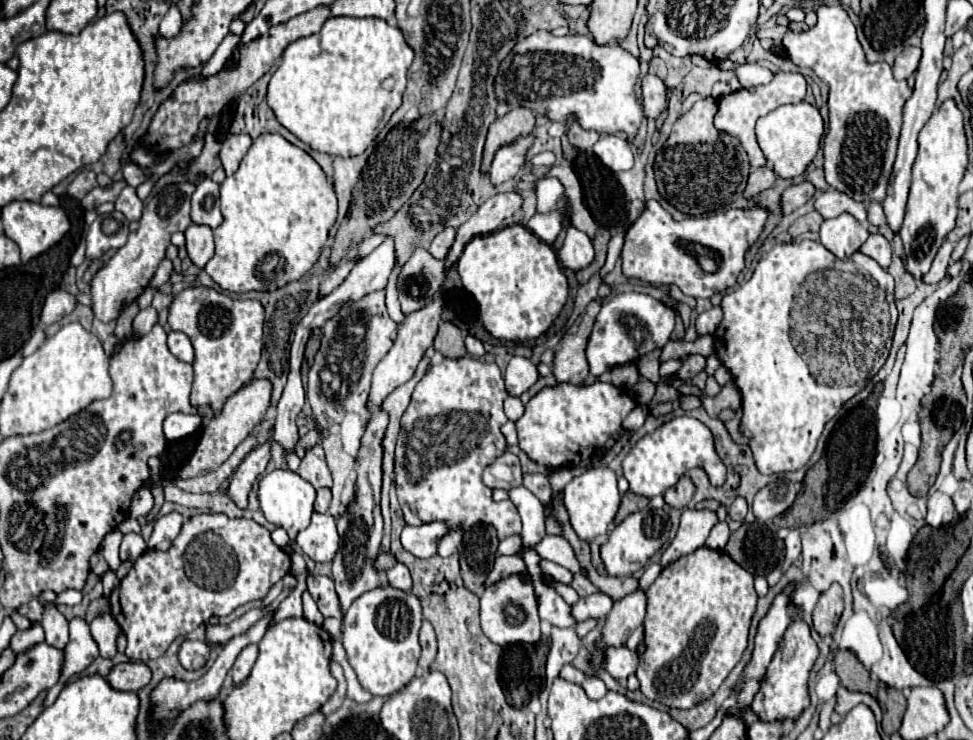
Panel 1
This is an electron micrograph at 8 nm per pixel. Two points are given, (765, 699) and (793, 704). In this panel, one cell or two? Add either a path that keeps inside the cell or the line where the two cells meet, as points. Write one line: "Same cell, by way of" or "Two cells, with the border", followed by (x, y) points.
Same cell, by way of (780, 700)

